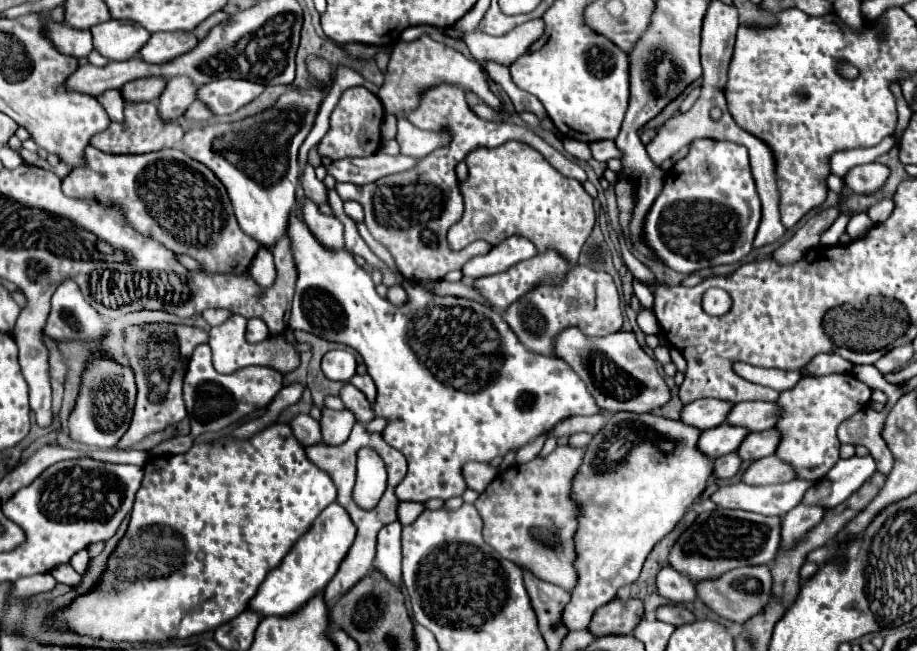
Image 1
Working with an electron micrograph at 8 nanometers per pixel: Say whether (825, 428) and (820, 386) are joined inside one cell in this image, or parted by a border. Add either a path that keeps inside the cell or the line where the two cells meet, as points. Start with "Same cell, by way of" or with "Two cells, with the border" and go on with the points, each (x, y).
Same cell, by way of (817, 399)

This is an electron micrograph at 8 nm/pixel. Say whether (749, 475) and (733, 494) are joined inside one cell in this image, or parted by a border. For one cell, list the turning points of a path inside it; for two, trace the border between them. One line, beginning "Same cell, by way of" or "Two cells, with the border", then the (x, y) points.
Two cells, with the border (742, 482), (747, 483), (748, 485), (769, 485), (787, 483), (788, 481), (793, 481), (795, 478), (797, 478)

